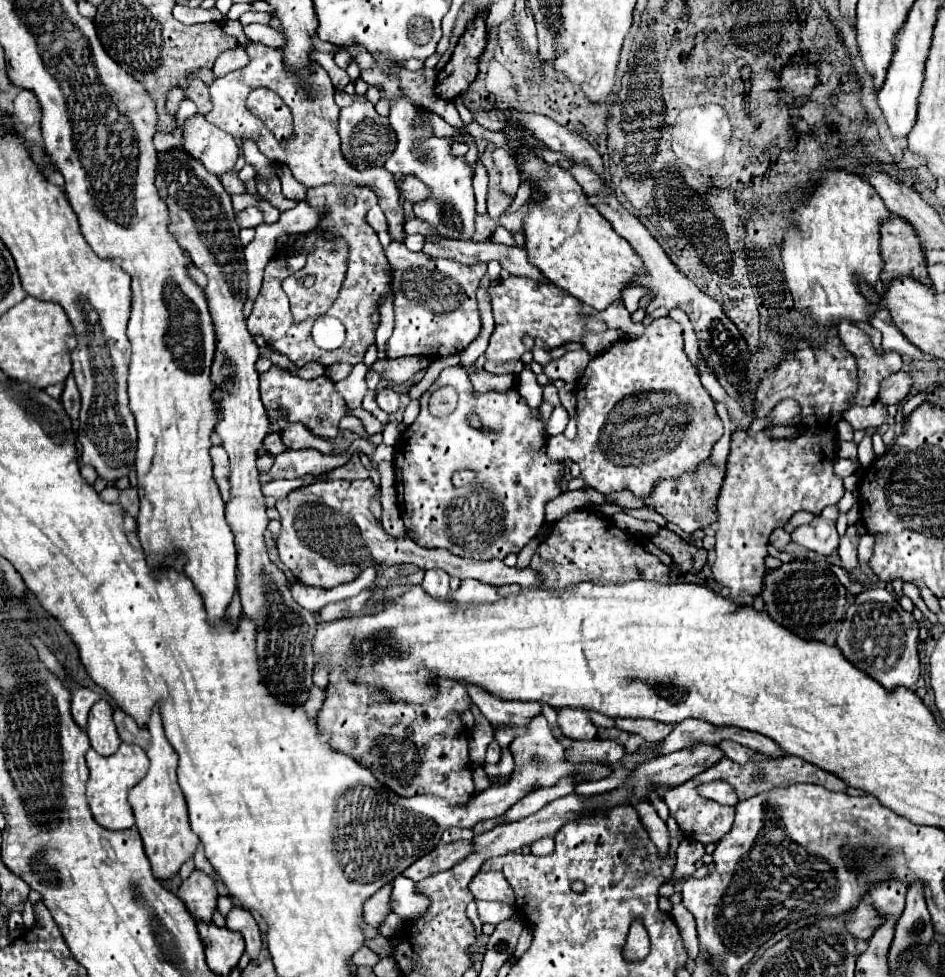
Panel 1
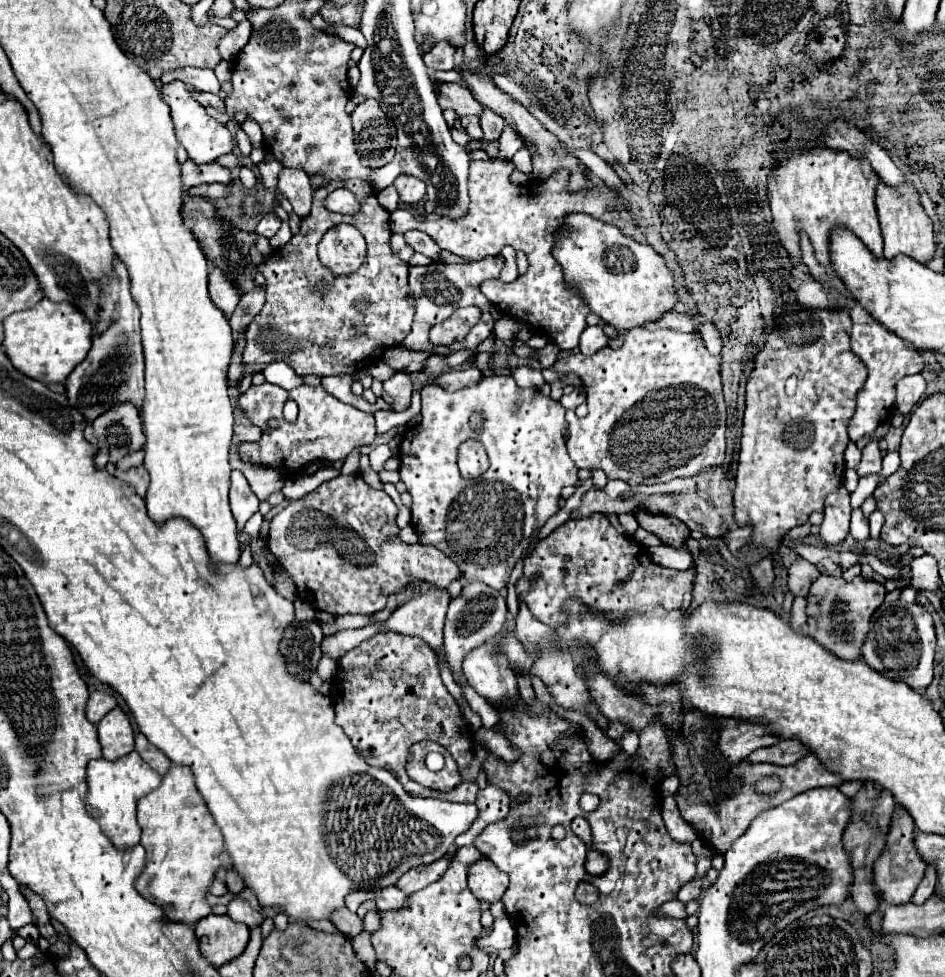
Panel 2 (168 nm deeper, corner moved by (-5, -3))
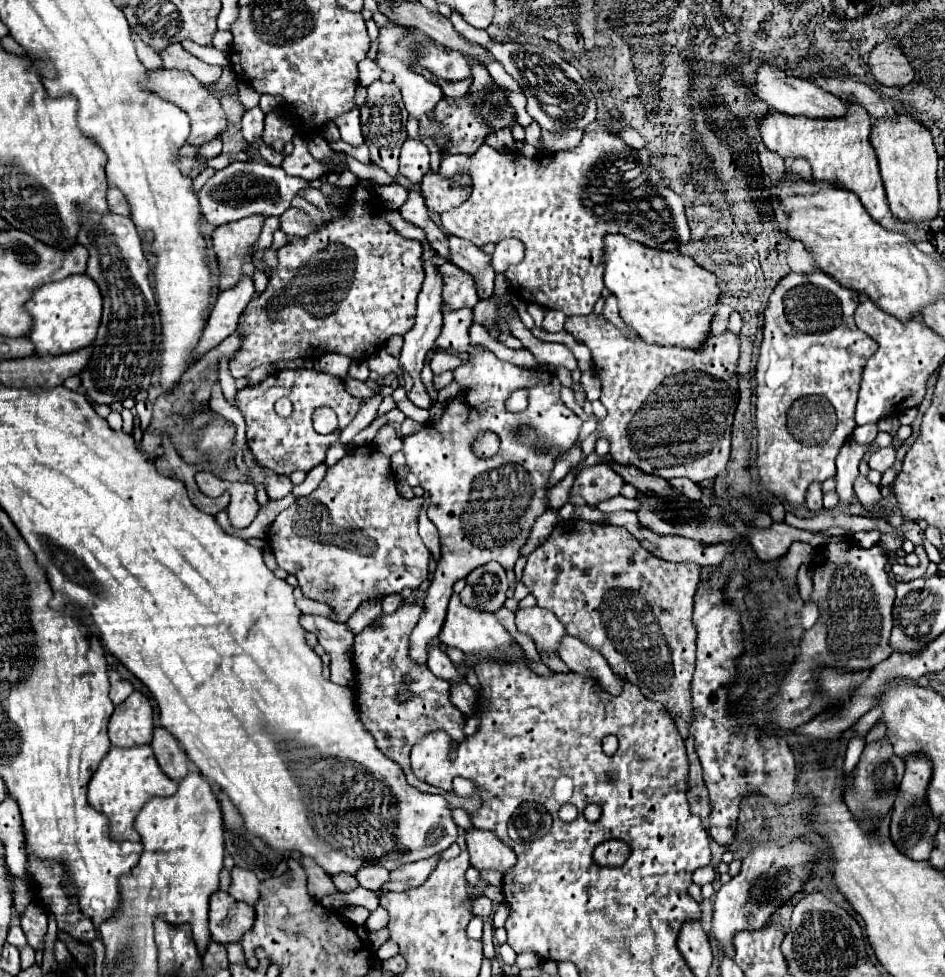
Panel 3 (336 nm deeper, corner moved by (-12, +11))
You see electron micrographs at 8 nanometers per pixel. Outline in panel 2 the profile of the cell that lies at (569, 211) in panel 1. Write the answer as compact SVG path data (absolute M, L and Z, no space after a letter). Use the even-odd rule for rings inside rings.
M582 213L568 215L566 227L558 233L554 257L564 269L566 283L580 285L592 313L600 315L600 319L618 331L630 331L658 321L678 303L674 277L664 259L650 245L626 239L626 235L594 217Z

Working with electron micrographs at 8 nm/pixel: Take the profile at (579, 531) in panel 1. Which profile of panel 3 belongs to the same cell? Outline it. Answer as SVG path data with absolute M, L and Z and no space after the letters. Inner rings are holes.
M581 519L559 521L551 535L529 557L523 569L523 583L537 599L537 605L549 609L565 625L571 637L585 641L585 645L597 649L609 663L609 667L621 679L637 685L641 693L653 701L661 701L675 719L679 735L687 747L689 779L687 801L691 813L701 819L709 817L707 787L701 777L699 757L695 753L695 741L689 733L689 719L693 717L691 705L691 677L695 671L695 639L697 629L693 625L693 597L701 581L703 567L697 563L673 563L649 553L625 527L607 523L589 523Z

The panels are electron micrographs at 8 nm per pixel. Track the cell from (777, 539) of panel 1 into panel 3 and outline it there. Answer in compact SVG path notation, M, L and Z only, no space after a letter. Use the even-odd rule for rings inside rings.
M809 485L807 489L807 509L813 513L813 515L819 515L823 511L823 493L821 493L821 485Z

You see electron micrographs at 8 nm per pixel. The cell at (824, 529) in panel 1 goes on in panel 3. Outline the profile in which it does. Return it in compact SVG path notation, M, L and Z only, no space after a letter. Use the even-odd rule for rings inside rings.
M849 439L843 445L843 449L837 457L837 475L835 475L835 479L837 479L837 495L839 495L841 503L849 503L855 497L853 481L859 475L857 465L859 465L863 455L865 455L865 447L857 445L853 439Z

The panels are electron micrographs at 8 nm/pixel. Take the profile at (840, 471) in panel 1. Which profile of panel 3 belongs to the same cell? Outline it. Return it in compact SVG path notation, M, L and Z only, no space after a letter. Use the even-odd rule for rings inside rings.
M861 425L861 427L855 427L853 439L857 439L861 445L869 445L877 437L877 433L879 433L877 425Z

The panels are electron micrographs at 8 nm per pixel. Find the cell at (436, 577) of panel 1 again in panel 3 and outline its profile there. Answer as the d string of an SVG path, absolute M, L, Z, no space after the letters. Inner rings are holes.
M301 615L301 625L305 631L317 635L319 645L331 657L331 681L339 685L349 685L353 677L351 649L353 649L353 631L347 623L317 615Z

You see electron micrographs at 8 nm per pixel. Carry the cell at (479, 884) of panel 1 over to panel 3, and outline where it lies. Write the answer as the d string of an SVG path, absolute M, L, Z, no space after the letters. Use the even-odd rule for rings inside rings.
M467 831L467 851L471 857L471 865L477 871L505 873L515 865L513 849L499 841L491 831Z

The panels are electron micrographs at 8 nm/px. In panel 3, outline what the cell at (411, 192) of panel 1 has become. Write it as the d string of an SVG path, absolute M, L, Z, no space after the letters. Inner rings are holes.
M407 139L399 157L399 173L415 187L421 185L423 175L429 171L429 149L423 141Z

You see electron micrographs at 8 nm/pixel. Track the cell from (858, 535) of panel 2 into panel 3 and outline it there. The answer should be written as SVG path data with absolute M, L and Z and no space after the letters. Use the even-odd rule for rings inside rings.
M859 475L859 477L855 479L853 489L855 489L855 497L859 499L859 503L861 503L865 509L871 509L871 507L875 507L875 505L881 503L879 487L871 485L871 483L867 481L867 477L863 477L863 475Z

